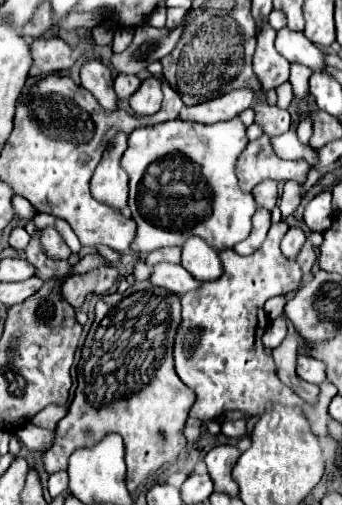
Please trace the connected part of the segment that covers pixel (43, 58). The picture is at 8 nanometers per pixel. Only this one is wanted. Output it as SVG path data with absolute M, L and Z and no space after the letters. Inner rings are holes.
M38 38L30 44L34 64L30 76L48 76L62 70L68 70L86 51L86 42L82 40L78 48L70 48L60 38Z

